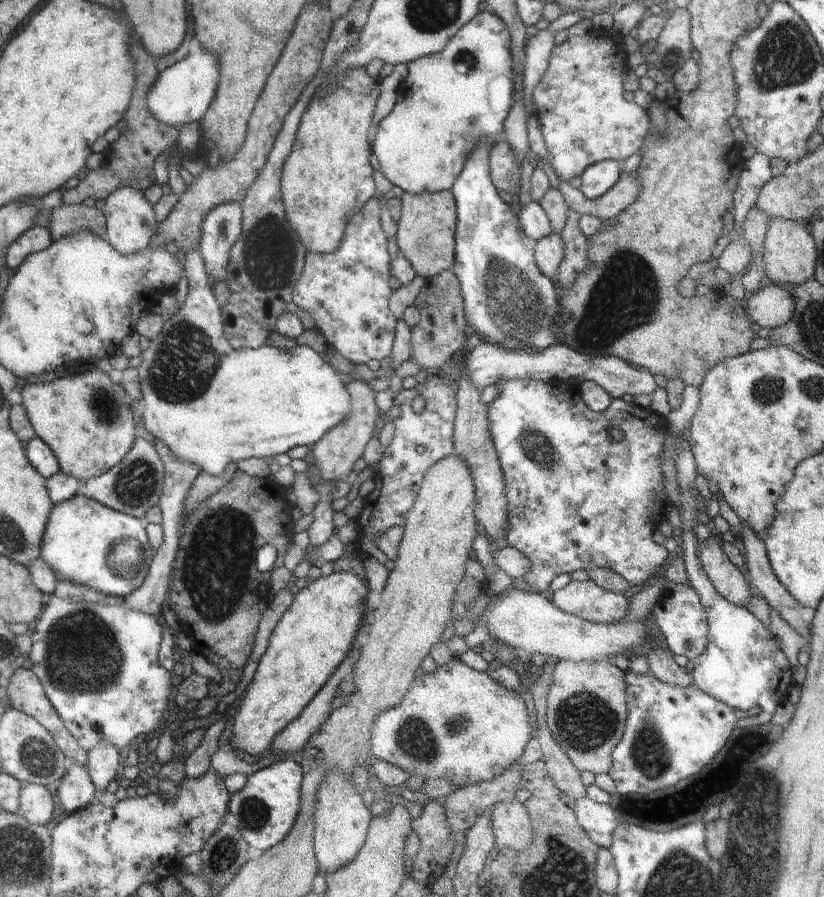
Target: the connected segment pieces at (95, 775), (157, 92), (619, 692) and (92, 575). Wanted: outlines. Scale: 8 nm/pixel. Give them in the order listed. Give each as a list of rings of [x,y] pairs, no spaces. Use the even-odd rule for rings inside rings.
[[[100,744],[90,753],[88,770],[94,780],[98,794],[106,792],[112,782],[117,781],[116,776],[122,765],[125,765],[124,753],[118,746]]]
[[[194,40],[188,58],[161,74],[158,84],[150,92],[150,108],[162,122],[176,128],[184,128],[184,124],[190,122],[201,122],[216,96],[220,77],[220,64],[216,58],[200,48],[200,40]]]
[[[560,659],[555,665],[547,695],[546,725],[556,744],[580,772],[611,772],[614,751],[623,739],[628,718],[626,676],[613,661],[607,660],[587,663]]]
[[[78,495],[68,502],[56,505],[50,525],[44,538],[42,557],[56,570],[58,579],[72,580],[72,582],[86,584],[105,594],[122,597],[134,594],[144,585],[144,582],[147,582],[157,552],[152,545],[144,520],[105,506],[94,498]]]

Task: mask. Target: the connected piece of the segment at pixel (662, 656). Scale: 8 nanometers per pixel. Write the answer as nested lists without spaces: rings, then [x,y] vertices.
[[[661,647],[648,654],[647,662],[650,673],[654,674],[660,682],[686,688],[693,685],[693,676],[689,667],[681,668],[676,664],[672,654]]]

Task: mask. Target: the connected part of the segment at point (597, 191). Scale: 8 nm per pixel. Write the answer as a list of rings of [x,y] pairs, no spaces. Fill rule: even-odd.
[[[604,160],[592,165],[580,175],[581,192],[588,199],[603,197],[622,177],[621,166],[621,162],[614,160]]]

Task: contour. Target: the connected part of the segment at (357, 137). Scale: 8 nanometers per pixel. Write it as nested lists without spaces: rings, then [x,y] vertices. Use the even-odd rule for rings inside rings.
[[[352,68],[336,84],[332,84],[320,98],[311,100],[306,113],[302,116],[299,130],[291,154],[283,165],[282,188],[284,212],[288,222],[299,234],[304,250],[310,254],[328,254],[340,248],[344,232],[350,218],[376,194],[372,166],[370,166],[370,142],[368,130],[375,114],[376,100],[380,92],[378,80],[367,74],[365,68]]]

